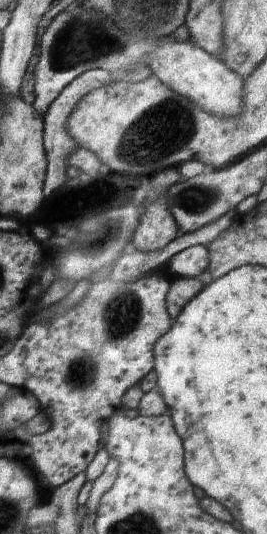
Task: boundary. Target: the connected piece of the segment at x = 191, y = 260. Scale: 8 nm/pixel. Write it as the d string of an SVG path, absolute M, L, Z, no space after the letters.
M197 245L189 247L175 255L169 263L173 277L193 278L208 269L209 251L207 246Z

